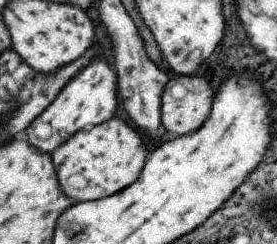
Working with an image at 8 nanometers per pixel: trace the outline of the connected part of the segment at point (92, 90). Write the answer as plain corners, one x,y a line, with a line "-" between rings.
94,58
86,68
80,70
80,74
76,74
58,92
58,96
52,100
52,104
30,122
30,126
22,132
22,136
36,150
40,150
44,154
52,154
74,134
78,134
86,128
94,128
94,126
114,118
114,110
118,106
116,98
118,98
116,74
110,70
110,66
106,62

